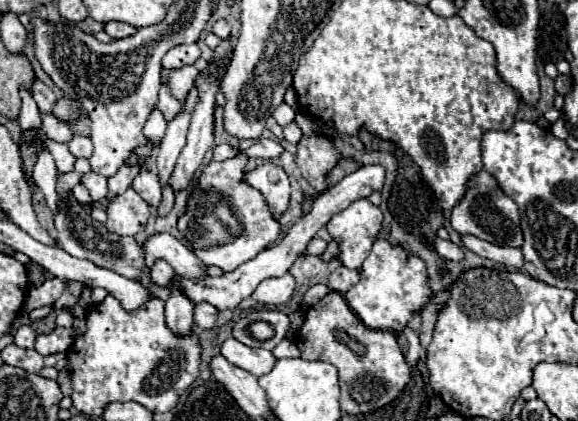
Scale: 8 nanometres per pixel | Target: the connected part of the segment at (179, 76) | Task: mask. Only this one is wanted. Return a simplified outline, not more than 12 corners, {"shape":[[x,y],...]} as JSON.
{"shape":[[185,65],[165,71],[163,79],[171,95],[185,101],[193,81],[195,67]]}

